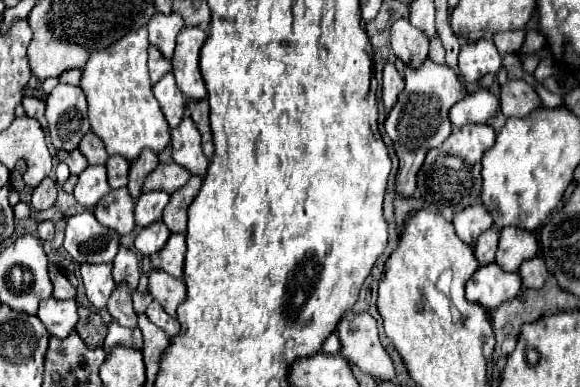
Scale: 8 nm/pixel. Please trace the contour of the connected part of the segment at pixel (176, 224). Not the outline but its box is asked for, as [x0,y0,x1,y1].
[163,175,201,233]

